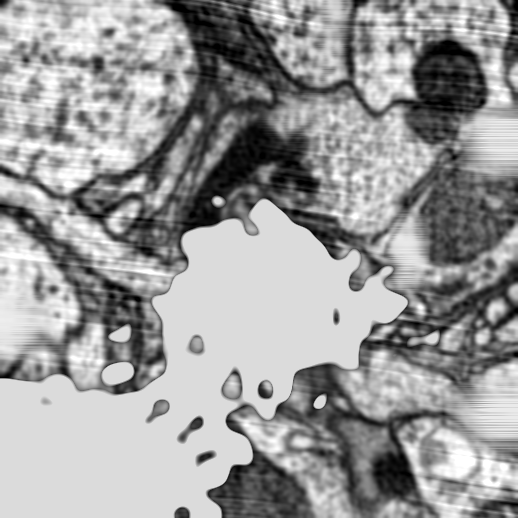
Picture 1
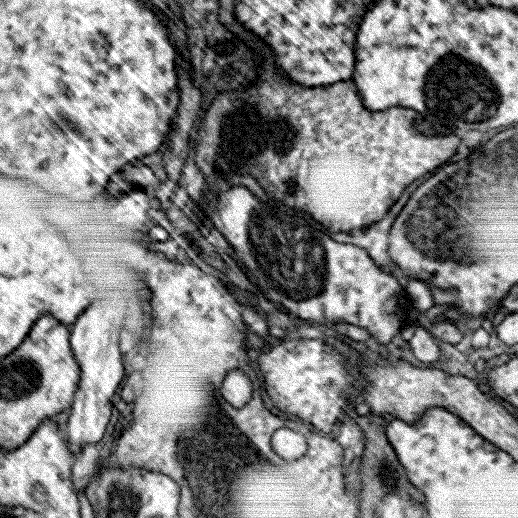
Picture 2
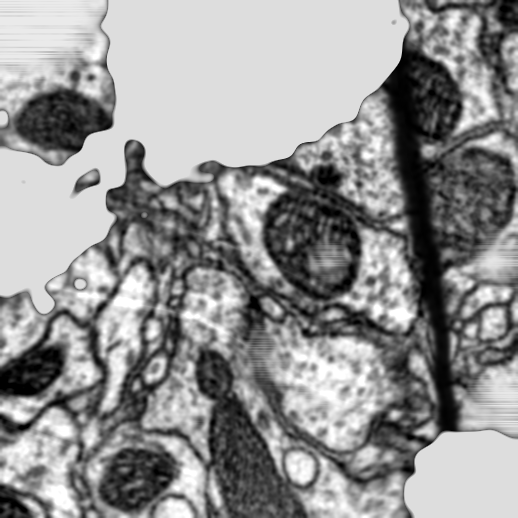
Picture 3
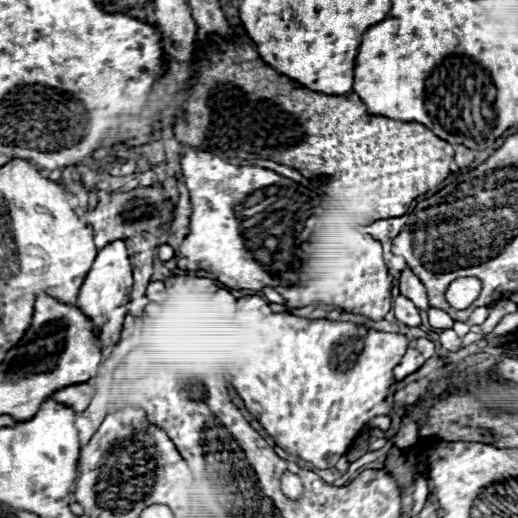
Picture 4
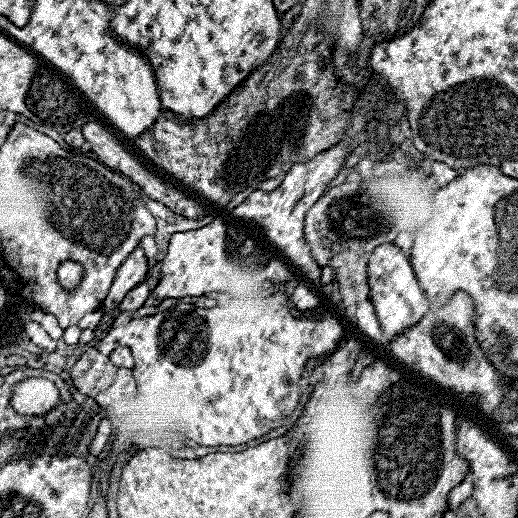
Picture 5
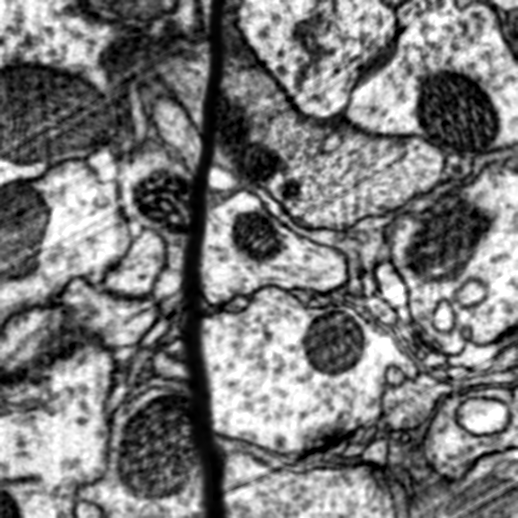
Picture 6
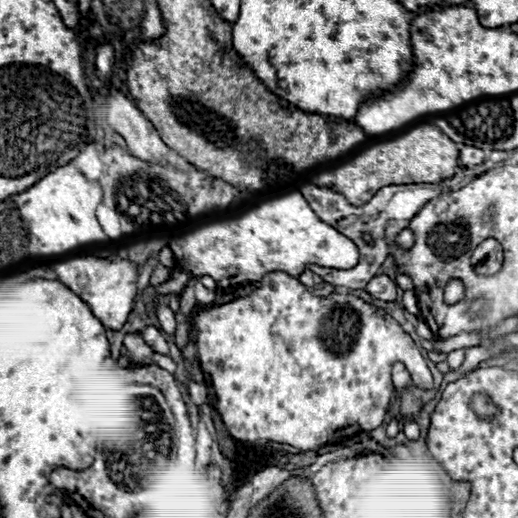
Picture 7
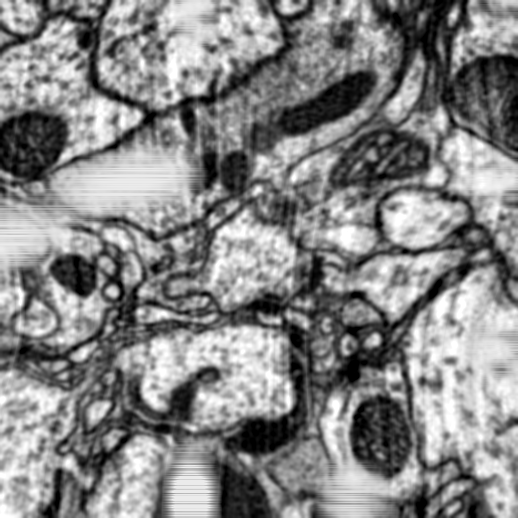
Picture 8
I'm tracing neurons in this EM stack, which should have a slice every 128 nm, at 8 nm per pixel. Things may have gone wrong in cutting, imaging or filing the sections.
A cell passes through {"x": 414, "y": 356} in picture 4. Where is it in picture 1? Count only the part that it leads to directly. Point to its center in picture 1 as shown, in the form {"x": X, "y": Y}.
{"x": 409, "y": 331}

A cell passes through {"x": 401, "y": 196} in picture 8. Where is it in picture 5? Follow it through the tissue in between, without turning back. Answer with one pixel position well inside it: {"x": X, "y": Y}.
{"x": 399, "y": 305}

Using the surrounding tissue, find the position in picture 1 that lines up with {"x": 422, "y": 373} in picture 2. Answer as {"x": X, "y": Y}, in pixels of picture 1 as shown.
{"x": 416, "y": 380}

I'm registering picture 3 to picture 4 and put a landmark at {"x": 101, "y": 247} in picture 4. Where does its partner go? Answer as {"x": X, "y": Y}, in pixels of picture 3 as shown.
{"x": 127, "y": 255}

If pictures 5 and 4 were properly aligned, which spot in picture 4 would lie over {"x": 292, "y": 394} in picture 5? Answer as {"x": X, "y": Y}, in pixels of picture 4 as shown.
{"x": 229, "y": 391}

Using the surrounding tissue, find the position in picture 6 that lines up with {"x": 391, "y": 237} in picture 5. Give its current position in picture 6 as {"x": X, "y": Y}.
{"x": 148, "y": 235}

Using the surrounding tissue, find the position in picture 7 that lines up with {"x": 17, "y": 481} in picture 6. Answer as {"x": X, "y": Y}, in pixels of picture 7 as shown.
{"x": 8, "y": 466}

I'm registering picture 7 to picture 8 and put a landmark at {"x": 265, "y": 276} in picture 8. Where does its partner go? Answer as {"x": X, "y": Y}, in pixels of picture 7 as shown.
{"x": 234, "y": 243}

